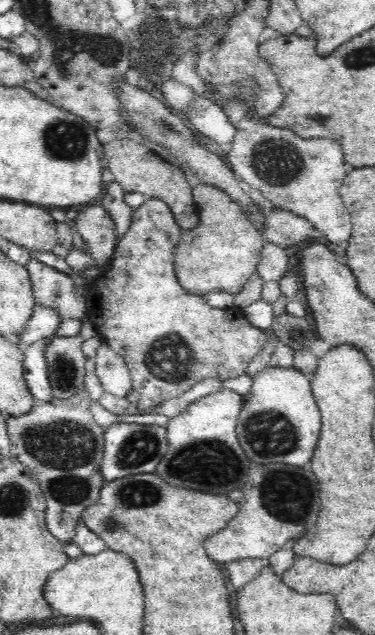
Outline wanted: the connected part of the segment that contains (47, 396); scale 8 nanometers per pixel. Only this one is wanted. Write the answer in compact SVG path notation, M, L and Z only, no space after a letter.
M49 339L37 341L31 348L23 350L23 376L33 395L33 406L53 401L52 388L47 376L45 348Z

